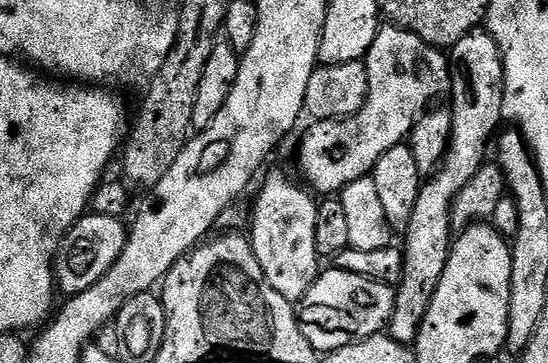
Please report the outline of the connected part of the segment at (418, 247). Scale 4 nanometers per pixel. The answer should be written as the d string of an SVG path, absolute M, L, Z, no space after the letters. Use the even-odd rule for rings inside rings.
M480 27L469 31L469 35L461 38L449 50L449 64L451 67L451 92L449 94L449 112L451 114L451 145L443 157L443 164L424 180L421 191L417 195L417 207L413 211L413 219L409 222L401 245L403 251L403 274L395 289L395 306L391 312L389 322L389 336L397 343L414 346L417 335L421 331L421 323L429 311L429 303L433 303L433 295L441 283L441 275L447 266L453 244L453 230L451 228L451 208L465 183L477 175L477 171L488 160L487 144L492 144L493 138L500 132L504 124L503 116L503 56L486 28Z

